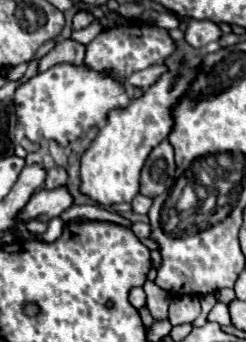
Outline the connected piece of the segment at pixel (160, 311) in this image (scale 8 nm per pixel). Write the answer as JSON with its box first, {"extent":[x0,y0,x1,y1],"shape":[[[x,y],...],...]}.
{"extent":[144,279,170,319],"shape":[[[146,279],[144,281],[144,291],[148,297],[148,309],[154,319],[168,319],[168,305],[170,305],[170,295],[168,291],[160,289],[154,285],[154,281]]]}

